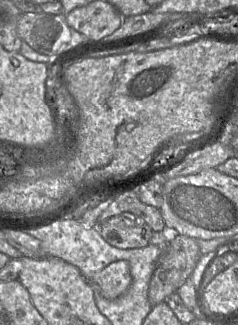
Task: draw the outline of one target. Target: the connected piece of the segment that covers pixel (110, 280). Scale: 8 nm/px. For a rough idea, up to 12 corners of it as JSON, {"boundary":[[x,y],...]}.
{"boundary":[[110,263],[93,276],[104,298],[118,298],[132,282],[129,263]]}

